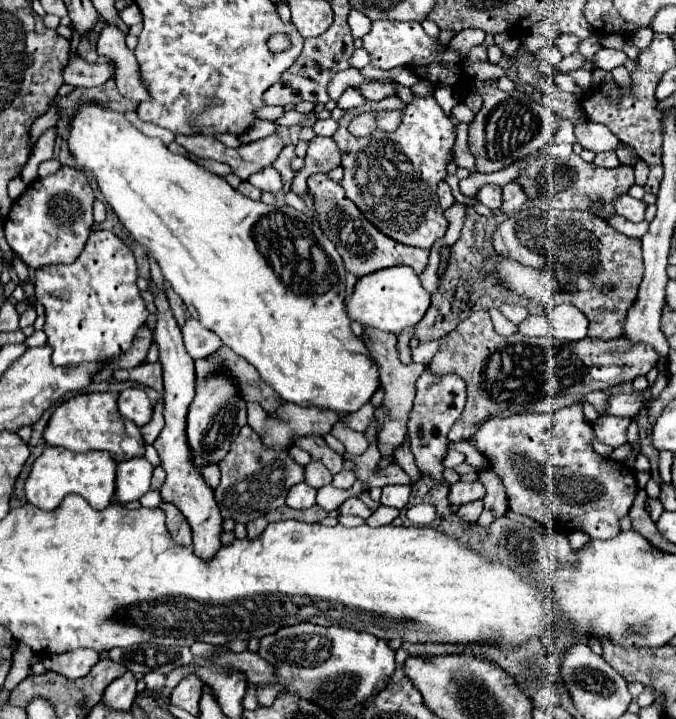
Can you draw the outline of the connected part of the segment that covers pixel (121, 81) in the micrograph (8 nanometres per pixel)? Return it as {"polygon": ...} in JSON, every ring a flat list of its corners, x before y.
{"polygon":[[106,23,96,39,98,55,106,57,114,65,114,79,118,93,136,103,148,99,148,91,140,81,140,67,136,55,126,47,126,33,116,23]]}

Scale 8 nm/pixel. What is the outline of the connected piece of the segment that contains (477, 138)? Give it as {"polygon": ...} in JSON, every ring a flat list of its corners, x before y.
{"polygon":[[496,81,478,83,476,93,482,97,482,109,476,113,468,129,468,147,476,157,478,173,500,171,528,155,546,149,548,141,558,129,556,115,550,113,550,109,530,99,526,93,502,91]]}

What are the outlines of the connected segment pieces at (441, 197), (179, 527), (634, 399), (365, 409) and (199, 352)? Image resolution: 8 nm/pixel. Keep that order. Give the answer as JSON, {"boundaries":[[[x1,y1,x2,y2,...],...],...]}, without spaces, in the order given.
{"boundaries":[[[442,181,442,183,438,185,438,191,436,191,436,195,438,195,438,201,440,201,442,209,448,209,448,207,452,207,452,205,454,205,454,197,452,197,450,185,448,185,446,181]],[[164,503,162,509,166,513,166,527,168,527,172,539,178,545,190,547,192,545,192,531,190,531,190,525,188,525,186,517,174,505,170,505,170,503]],[[616,393,616,395,608,395,608,403,606,403,606,415,616,415,616,417,634,417,640,407,644,405,644,397,642,393,632,393,632,395,624,395,624,393]],[[371,402,365,404,361,409,355,413,351,413,342,419,342,422,348,427,359,431,364,432,369,424,374,419,374,408]],[[188,317,186,325,182,327,182,335,186,351,190,353,192,359,208,357,222,345,220,337,210,329,206,329,204,325,200,325,200,321,194,321,194,317]]]}

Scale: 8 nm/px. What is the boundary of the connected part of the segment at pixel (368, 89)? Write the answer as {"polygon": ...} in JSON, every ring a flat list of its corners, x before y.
{"polygon":[[366,83,360,85,360,93,370,101,380,101,388,95,394,95,396,87,400,87,400,83]]}

